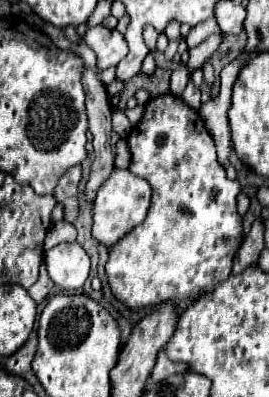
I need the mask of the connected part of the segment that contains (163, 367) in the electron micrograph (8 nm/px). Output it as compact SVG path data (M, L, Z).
M160 351L158 353L158 361L156 361L156 367L152 369L152 381L162 381L162 379L166 379L166 377L170 377L170 375L174 375L174 373L186 373L188 371L188 367L184 365L184 363L174 363L174 361L170 361L168 357L166 357L166 353L164 351Z

